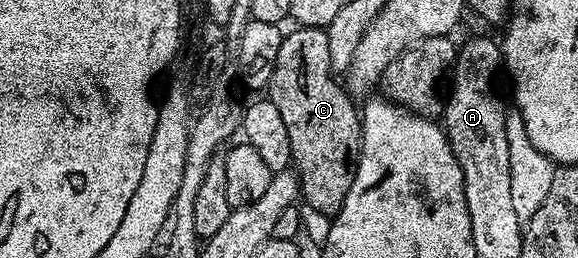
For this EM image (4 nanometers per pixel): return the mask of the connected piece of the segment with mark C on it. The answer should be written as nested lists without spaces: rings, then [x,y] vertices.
[[[301,25],[293,29],[291,35],[289,32],[283,38],[280,54],[276,56],[268,98],[276,105],[288,129],[292,163],[300,178],[300,195],[304,203],[306,199],[305,206],[333,217],[344,205],[348,189],[352,189],[362,148],[362,117],[332,65],[326,30]]]

